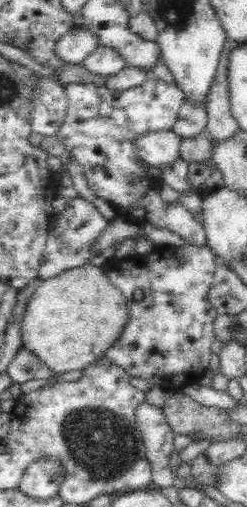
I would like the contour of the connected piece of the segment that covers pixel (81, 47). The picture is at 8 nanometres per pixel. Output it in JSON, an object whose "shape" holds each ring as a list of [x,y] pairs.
{"shape":[[[72,26],[57,41],[58,57],[70,65],[82,64],[98,48],[99,41],[98,34],[90,31],[90,29]]]}

